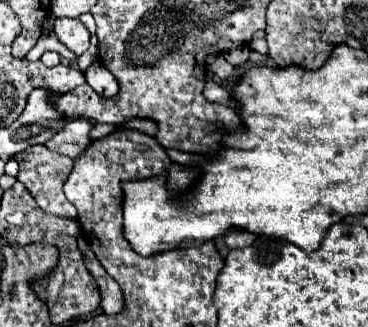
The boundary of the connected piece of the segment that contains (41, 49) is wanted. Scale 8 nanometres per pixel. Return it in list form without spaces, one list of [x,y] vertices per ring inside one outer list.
[[[48,18],[48,30],[46,30],[46,34],[42,34],[40,42],[34,46],[34,50],[32,50],[26,58],[30,58],[30,60],[38,60],[46,50],[54,50],[54,52],[58,52],[60,56],[64,56],[66,60],[76,62],[78,56],[72,54],[72,52],[70,52],[70,50],[56,38],[56,34],[52,32],[52,20],[54,20],[54,18]]]

